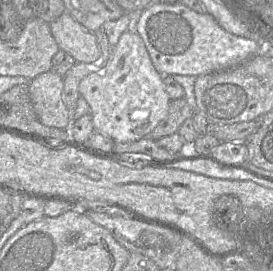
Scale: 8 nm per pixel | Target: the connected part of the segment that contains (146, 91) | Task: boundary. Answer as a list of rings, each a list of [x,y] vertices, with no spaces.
[[[129,29],[121,35],[118,43],[112,48],[106,65],[99,71],[84,77],[78,90],[80,96],[87,101],[90,107],[89,114],[94,130],[108,136],[114,142],[121,143],[149,137],[155,127],[167,117],[172,100],[165,89],[163,75],[153,65],[142,38],[133,29]]]

